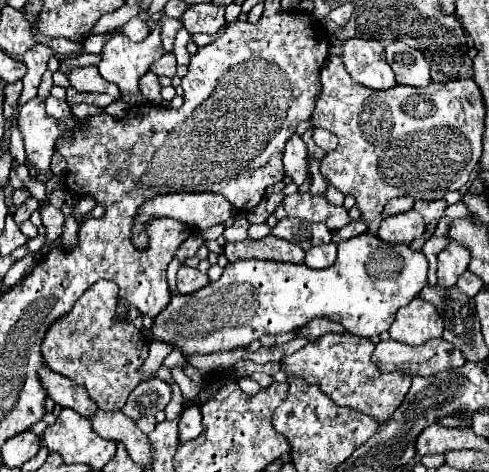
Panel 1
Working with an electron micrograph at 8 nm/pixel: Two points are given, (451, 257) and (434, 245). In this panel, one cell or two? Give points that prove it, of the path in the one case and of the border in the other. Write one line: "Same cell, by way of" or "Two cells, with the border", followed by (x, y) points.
Two cells, with the border (438, 284), (437, 257), (441, 251), (447, 248), (451, 240)

